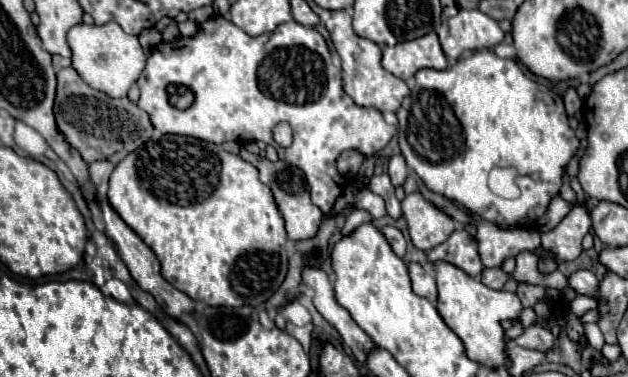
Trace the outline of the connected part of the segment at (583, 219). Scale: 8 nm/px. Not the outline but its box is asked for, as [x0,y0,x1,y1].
[541,203,591,261]

